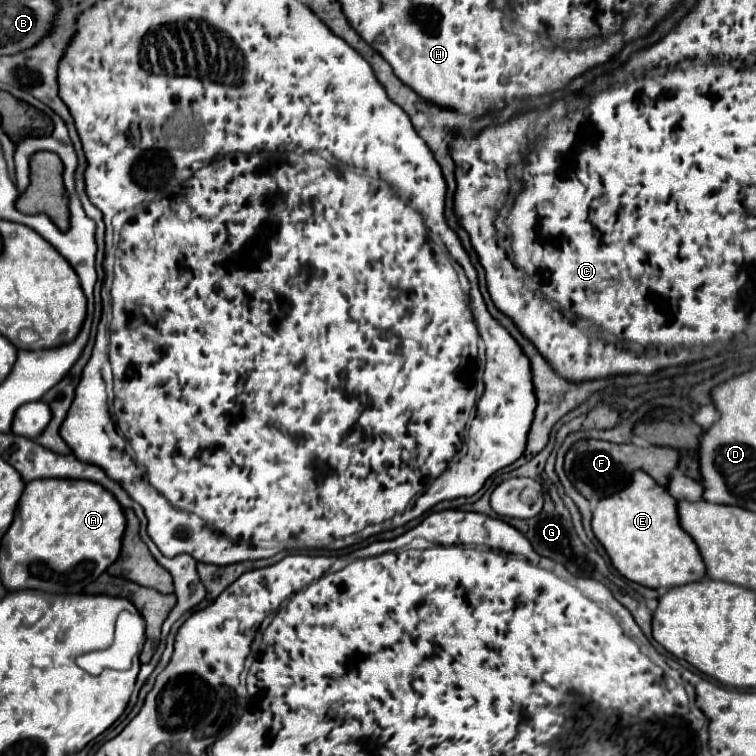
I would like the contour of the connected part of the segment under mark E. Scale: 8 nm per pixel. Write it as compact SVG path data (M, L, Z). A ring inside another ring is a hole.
M636 471L632 473L632 481L622 491L604 497L598 501L594 513L592 513L592 531L596 539L606 549L612 565L630 581L640 583L650 589L672 589L684 583L702 581L706 577L706 567L700 557L700 551L692 537L680 527L678 523L678 511L676 501L670 497L670 493L658 485L648 473Z

